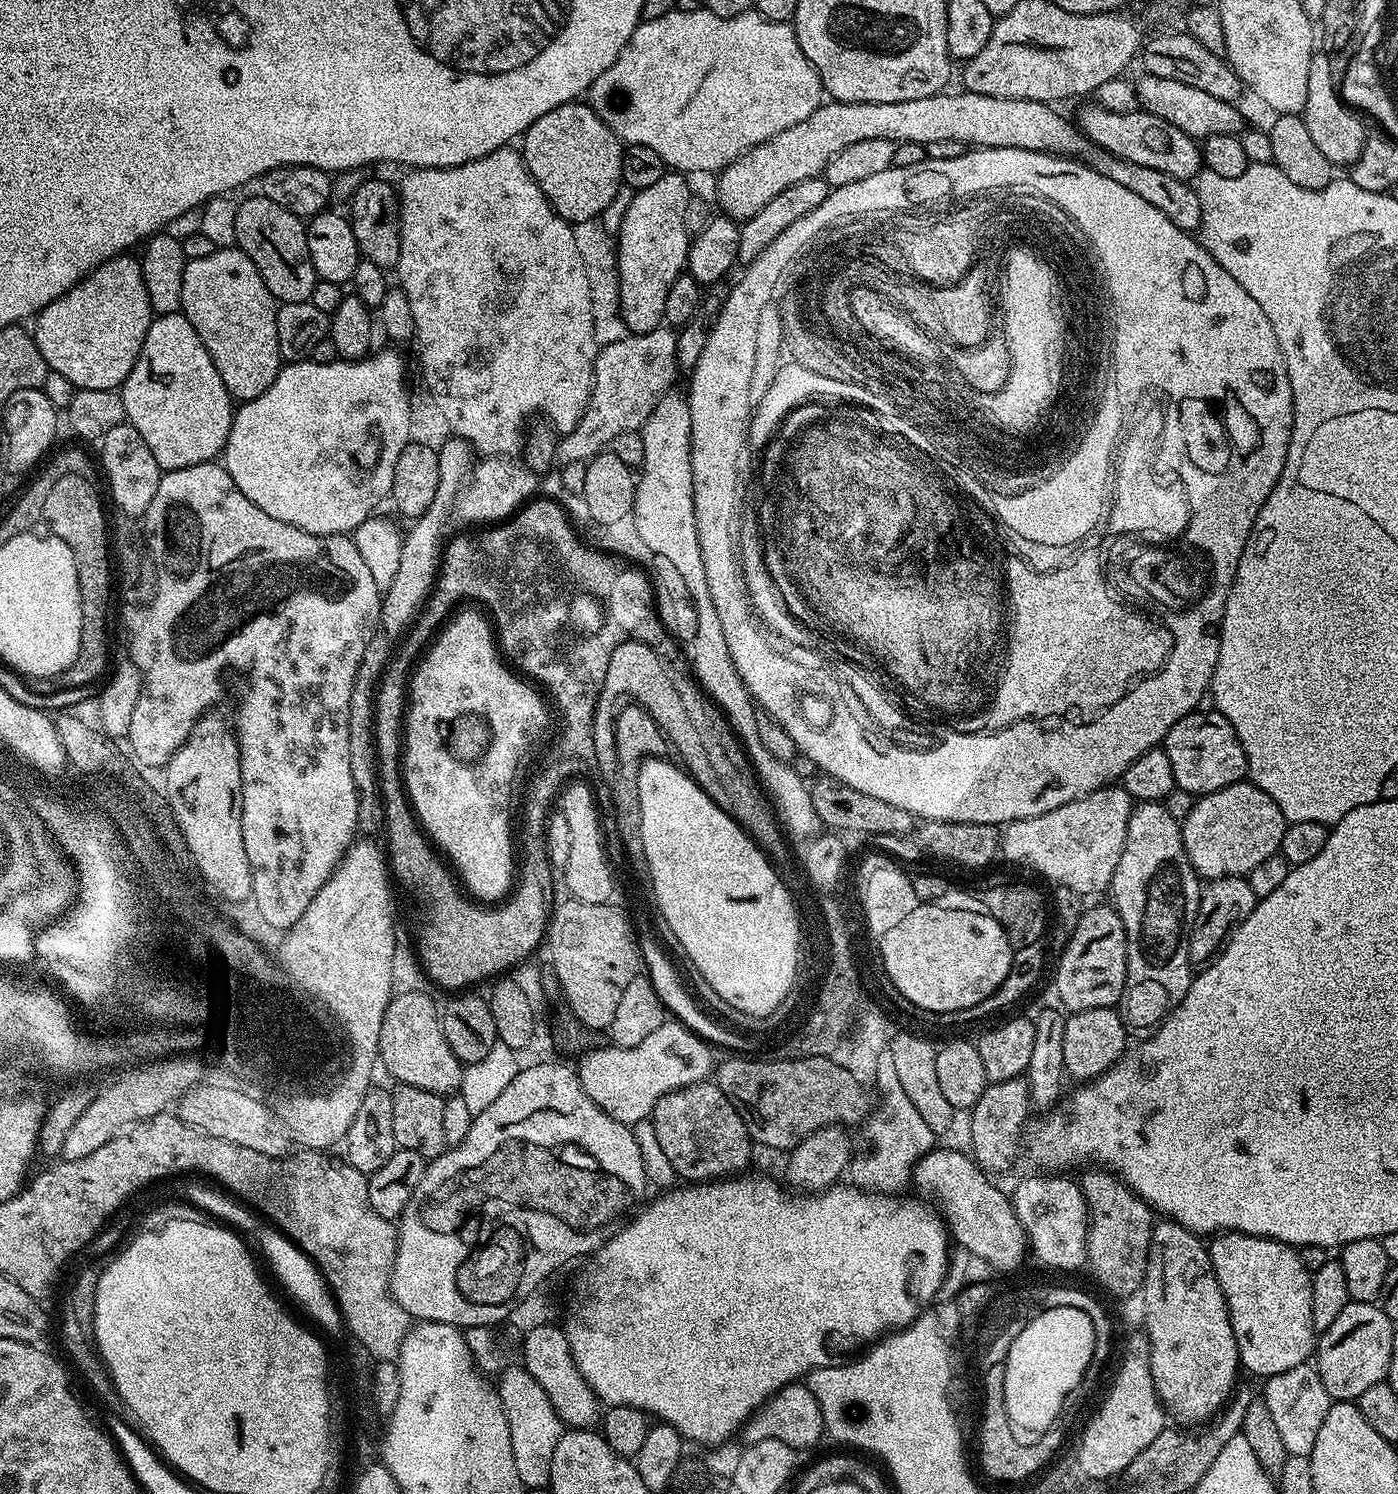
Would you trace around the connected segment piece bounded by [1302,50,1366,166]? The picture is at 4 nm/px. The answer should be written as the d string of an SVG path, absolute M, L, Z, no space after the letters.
M1324 50L1313 51L1310 58L1310 70L1306 74L1306 106L1303 110L1306 130L1310 130L1310 138L1318 145L1318 150L1326 154L1326 158L1334 166L1351 166L1362 154L1362 146L1366 139L1361 113L1344 103L1338 87L1338 76L1332 73L1332 60Z

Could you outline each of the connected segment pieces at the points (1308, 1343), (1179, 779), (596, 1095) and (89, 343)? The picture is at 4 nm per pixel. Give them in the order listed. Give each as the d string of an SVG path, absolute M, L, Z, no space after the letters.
M1221 1231L1211 1240L1208 1256L1228 1303L1243 1371L1267 1378L1309 1363L1314 1352L1312 1273L1302 1266L1299 1251L1291 1244L1245 1232Z
M1197 710L1183 716L1166 734L1162 747L1170 758L1176 787L1192 793L1196 798L1231 784L1239 784L1248 775L1246 754L1242 750L1242 742L1238 742L1238 734L1234 734L1234 726L1230 726L1224 715L1215 710Z
M675 1018L665 1019L664 1024L658 1026L658 1030L653 1030L639 1046L630 1046L629 1048L600 1047L593 1047L592 1051L583 1053L579 1057L580 1068L578 1067L578 1075L580 1085L582 1090L586 1090L589 1098L603 1112L610 1114L610 1118L629 1126L649 1119L658 1098L691 1084L705 1083L714 1072L713 1049L705 1041L701 1040L691 1028L681 1024Z
M132 254L110 258L66 294L50 302L34 317L34 339L49 369L62 378L70 378L76 389L116 390L134 370L134 362L142 350L146 330L150 330L154 313L150 306L150 294L146 294L146 282L142 278L139 259Z

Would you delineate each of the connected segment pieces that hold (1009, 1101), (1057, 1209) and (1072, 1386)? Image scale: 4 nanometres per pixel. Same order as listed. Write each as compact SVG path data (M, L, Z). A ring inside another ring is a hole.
M1015 1076L997 1084L989 1083L982 1098L978 1098L978 1102L970 1109L972 1121L968 1124L968 1132L972 1135L970 1155L985 1173L1011 1170L1012 1163L1020 1152L1020 1135L1024 1132L1028 1111L1033 1111L1033 1108L1027 1079Z
M1048 1174L1052 1176L1028 1176L1016 1189L1011 1189L1010 1199L1014 1210L1018 1214L1018 1222L1022 1222L1022 1230L1028 1235L1028 1247L1031 1255L1037 1256L1048 1268L1061 1268L1064 1272L1072 1272L1075 1268L1084 1268L1088 1259L1088 1204L1084 1201L1084 1191L1080 1189L1079 1183L1075 1179L1067 1180L1064 1174Z
M1050 1309L1035 1313L1025 1323L1018 1338L1014 1338L1003 1363L1006 1414L1012 1420L1013 1425L1020 1430L1025 1428L1028 1432L1040 1432L1043 1428L1050 1427L1059 1418L1068 1395L1080 1388L1080 1380L1084 1376L1094 1349L1094 1326L1090 1326L1090 1318L1082 1310Z

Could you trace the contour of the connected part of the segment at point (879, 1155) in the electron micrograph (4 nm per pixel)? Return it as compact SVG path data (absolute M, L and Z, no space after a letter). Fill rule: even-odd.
M885 1057L880 1063L880 1070L874 1075L876 1088L880 1091L880 1101L875 1101L863 1121L865 1152L857 1151L851 1157L851 1163L846 1171L849 1181L857 1188L866 1192L881 1194L899 1193L899 1188L909 1183L912 1170L924 1153L937 1147L938 1135L926 1126L926 1121L918 1114L913 1102L910 1102L901 1081L897 1077L897 1070L891 1060ZM860 1152L860 1153L859 1153Z

